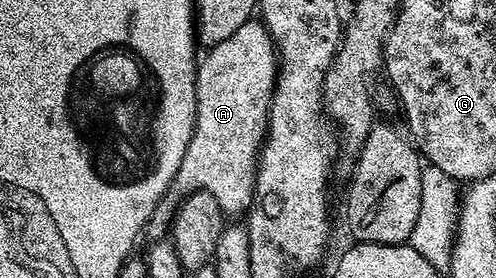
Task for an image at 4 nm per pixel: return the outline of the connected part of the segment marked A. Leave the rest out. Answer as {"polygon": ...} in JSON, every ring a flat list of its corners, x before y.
{"polygon":[[248,21,241,25,241,29,237,29,237,33,225,37,225,41,206,48,204,55,207,56,204,59,202,56,195,68,197,113,193,137,189,137,189,145,185,149,185,157,181,157,181,169,177,169,175,180,157,201,149,217,145,235,151,241,168,238,175,210,195,191,213,193,217,205,221,205,224,216,227,217,242,216,250,208,255,197,255,168,259,162,259,149,265,138,267,113,277,74,275,45,271,42,271,35,262,22]]}

